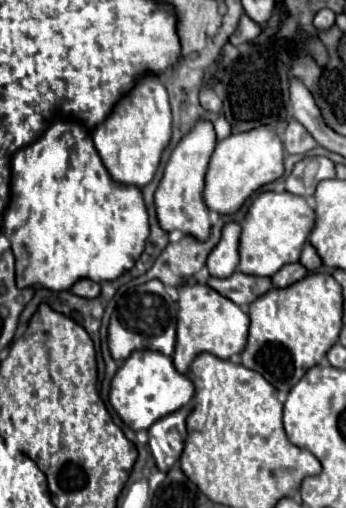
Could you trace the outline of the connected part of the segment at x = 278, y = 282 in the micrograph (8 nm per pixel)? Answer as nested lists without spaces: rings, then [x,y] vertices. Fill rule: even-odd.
[[[289,263],[283,269],[279,269],[279,273],[275,273],[271,277],[271,283],[273,283],[273,289],[283,289],[283,287],[289,287],[295,281],[303,279],[305,275],[307,275],[307,271],[301,263]]]

